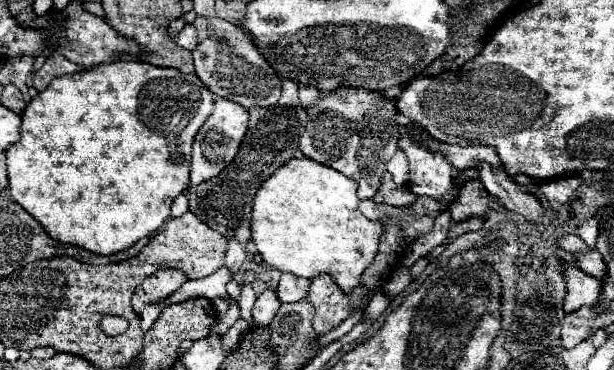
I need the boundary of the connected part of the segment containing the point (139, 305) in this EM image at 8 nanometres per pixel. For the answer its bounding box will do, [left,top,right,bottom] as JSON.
[133,271,187,315]

